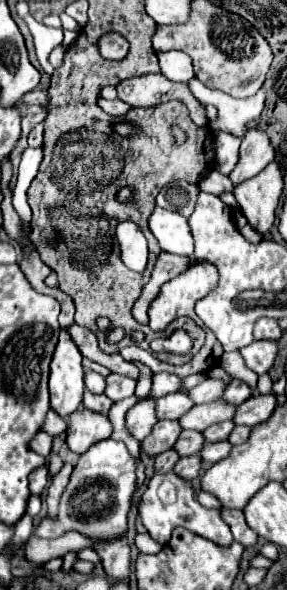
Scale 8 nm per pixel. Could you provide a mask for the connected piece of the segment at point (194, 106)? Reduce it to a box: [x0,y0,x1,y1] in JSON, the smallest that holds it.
[118,75,208,127]

